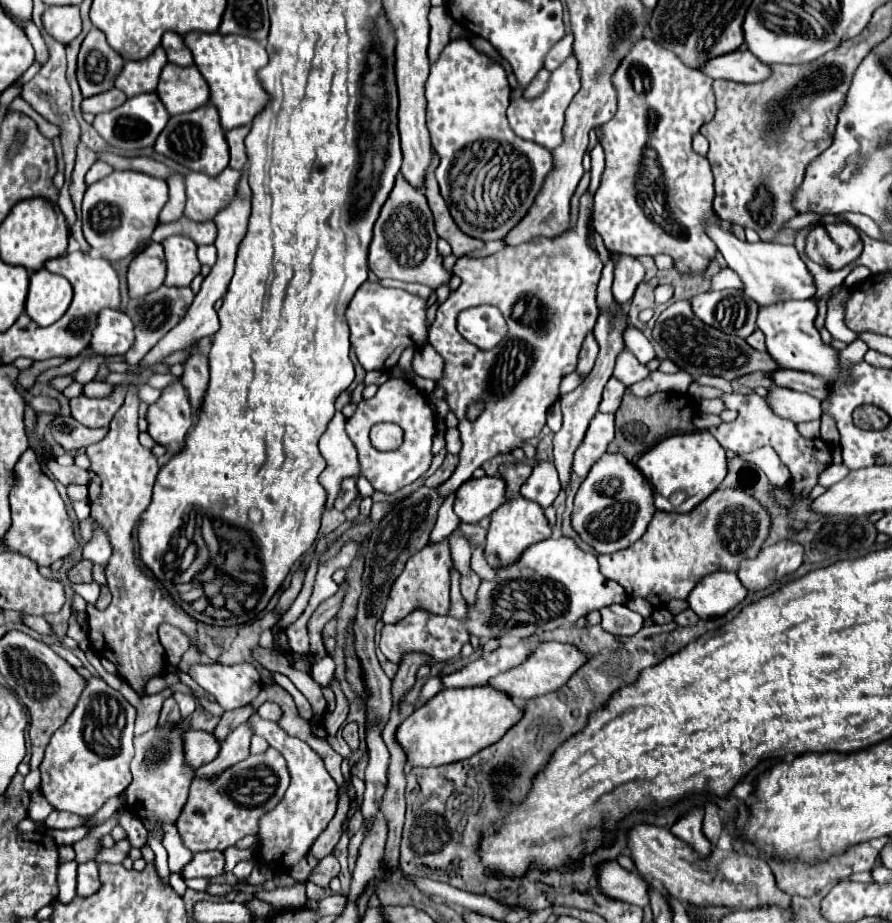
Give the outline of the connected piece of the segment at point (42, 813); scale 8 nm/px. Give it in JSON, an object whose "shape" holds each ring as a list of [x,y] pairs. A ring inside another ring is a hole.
{"shape":[[[41,791],[31,793],[28,816],[36,821],[45,821],[54,808],[47,802]]]}

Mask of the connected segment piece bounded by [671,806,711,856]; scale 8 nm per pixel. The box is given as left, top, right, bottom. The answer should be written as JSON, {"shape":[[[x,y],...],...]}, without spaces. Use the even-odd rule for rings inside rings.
{"shape":[[[695,806],[691,810],[687,810],[673,826],[671,832],[675,836],[679,836],[681,840],[685,840],[687,844],[691,844],[695,848],[697,854],[707,856],[711,852],[711,842],[705,838],[705,834],[701,832],[701,822],[703,822],[703,808]]]}

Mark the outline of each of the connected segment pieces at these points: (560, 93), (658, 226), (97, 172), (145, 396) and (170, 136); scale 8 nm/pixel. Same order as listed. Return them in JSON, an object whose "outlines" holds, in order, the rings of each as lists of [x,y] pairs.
{"outlines":[[[[571,56],[571,58],[567,58],[567,62],[563,66],[559,66],[559,70],[551,72],[549,86],[539,98],[535,98],[535,100],[519,98],[519,102],[509,104],[507,120],[513,128],[513,132],[525,140],[533,140],[533,142],[545,146],[547,150],[553,150],[561,142],[565,110],[577,92],[579,92],[579,72],[577,72],[577,60]]],[[[643,38],[631,48],[627,58],[623,58],[613,82],[619,96],[619,108],[617,114],[601,126],[605,170],[601,186],[595,192],[593,228],[601,234],[611,254],[655,256],[659,252],[673,256],[679,272],[703,272],[717,252],[703,230],[703,220],[713,216],[713,174],[709,160],[691,148],[691,138],[715,116],[713,80],[699,70],[685,66],[671,50]]],[[[95,162],[91,168],[89,168],[89,172],[85,174],[85,184],[87,186],[91,186],[93,182],[97,182],[97,180],[101,180],[101,178],[105,178],[105,176],[109,176],[113,172],[113,168],[109,166],[109,164],[105,164],[105,162]]],[[[141,384],[139,388],[137,388],[137,396],[139,396],[139,400],[141,402],[145,402],[145,404],[153,404],[157,398],[159,398],[159,390],[155,390],[155,388],[151,388],[151,386],[147,386],[147,384]]],[[[205,104],[187,114],[171,116],[155,142],[155,150],[193,172],[203,172],[209,176],[217,176],[229,166],[229,144],[219,122],[219,110],[213,104]]]]}

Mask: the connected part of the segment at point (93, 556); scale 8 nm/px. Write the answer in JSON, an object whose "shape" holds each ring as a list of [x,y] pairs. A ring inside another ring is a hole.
{"shape":[[[95,528],[95,534],[93,534],[93,540],[89,544],[83,546],[81,550],[83,558],[95,562],[95,564],[105,564],[111,556],[111,544],[105,536],[105,532],[101,528]]]}

